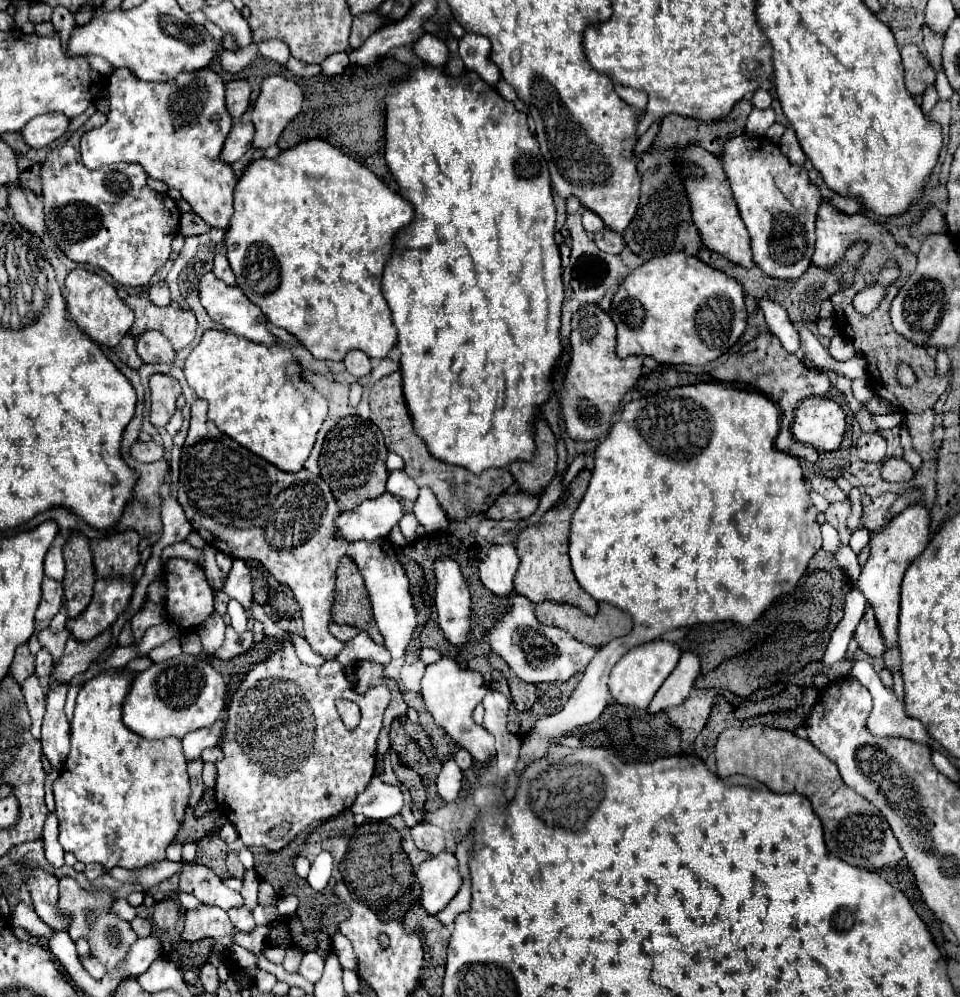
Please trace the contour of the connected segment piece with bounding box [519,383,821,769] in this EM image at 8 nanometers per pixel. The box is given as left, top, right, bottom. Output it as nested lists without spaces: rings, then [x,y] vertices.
[[[695,383],[695,385],[687,385],[687,387],[673,387],[667,391],[659,391],[655,395],[649,395],[645,399],[639,401],[631,401],[623,407],[621,417],[617,419],[617,423],[611,427],[609,435],[599,439],[595,451],[593,451],[593,471],[591,471],[591,481],[589,487],[577,507],[577,511],[573,513],[571,519],[571,535],[569,535],[569,557],[571,557],[571,567],[575,573],[575,579],[579,581],[579,585],[597,601],[605,601],[609,605],[619,607],[621,611],[629,613],[633,619],[633,631],[625,637],[613,639],[607,645],[599,647],[597,655],[593,657],[593,661],[587,665],[585,675],[581,679],[581,683],[577,685],[577,689],[573,691],[573,695],[569,697],[565,709],[561,709],[555,715],[549,717],[541,717],[535,725],[533,731],[535,735],[529,741],[523,741],[523,749],[521,749],[521,765],[519,769],[523,769],[527,763],[541,759],[547,751],[547,747],[551,743],[547,743],[545,737],[555,737],[555,735],[567,735],[573,729],[595,721],[603,709],[607,707],[609,701],[609,673],[611,667],[635,645],[653,641],[657,637],[661,637],[663,633],[677,629],[677,627],[691,627],[695,623],[711,623],[711,621],[735,621],[743,627],[751,625],[771,603],[775,597],[779,597],[781,593],[785,593],[789,587],[791,591],[795,589],[799,577],[805,573],[809,559],[821,549],[821,533],[819,533],[819,523],[817,523],[817,509],[809,499],[809,493],[805,489],[805,481],[803,481],[803,473],[801,473],[801,465],[799,461],[789,455],[789,453],[781,453],[775,447],[775,437],[779,433],[779,409],[775,407],[775,403],[771,399],[767,399],[763,393],[757,391],[741,391],[741,389],[731,389],[725,387],[721,383]]]

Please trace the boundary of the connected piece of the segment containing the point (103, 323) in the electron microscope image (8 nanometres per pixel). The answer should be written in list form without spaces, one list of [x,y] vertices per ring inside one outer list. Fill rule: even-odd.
[[[73,269],[65,279],[65,301],[69,317],[79,325],[83,333],[87,333],[99,345],[115,347],[123,335],[129,333],[133,323],[133,311],[119,299],[113,285],[109,285],[103,277],[87,269]]]

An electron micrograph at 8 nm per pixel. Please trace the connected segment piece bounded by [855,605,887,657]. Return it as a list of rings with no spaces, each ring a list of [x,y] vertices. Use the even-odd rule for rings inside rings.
[[[867,605],[865,615],[861,619],[861,623],[855,629],[855,637],[859,641],[859,647],[871,655],[871,657],[881,657],[885,653],[885,641],[883,641],[883,633],[879,629],[879,623],[875,619],[875,611],[871,605]]]

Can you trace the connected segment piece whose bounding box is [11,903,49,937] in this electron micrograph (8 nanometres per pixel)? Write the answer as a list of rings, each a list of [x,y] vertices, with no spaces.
[[[19,903],[15,913],[11,915],[11,923],[15,927],[23,927],[29,931],[31,937],[43,937],[49,933],[49,925],[45,925],[37,913],[31,909],[31,905],[25,905],[25,903]]]

